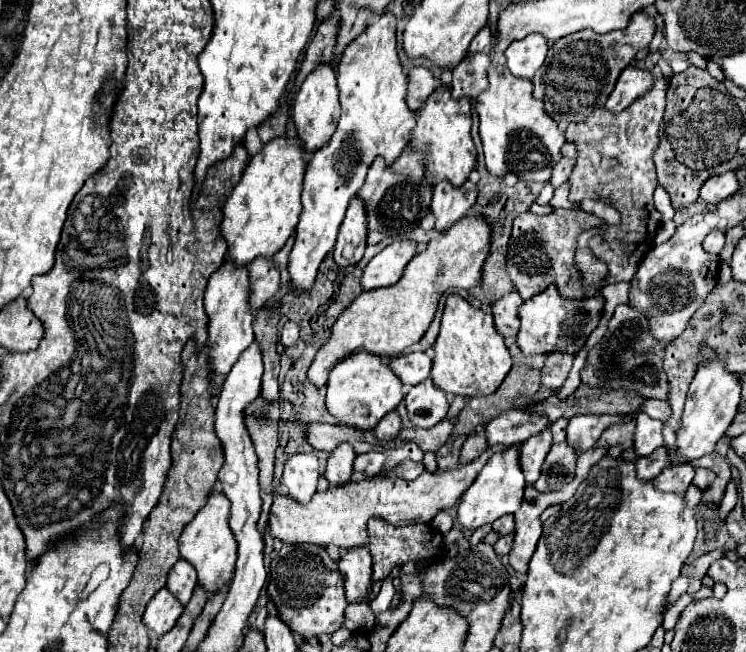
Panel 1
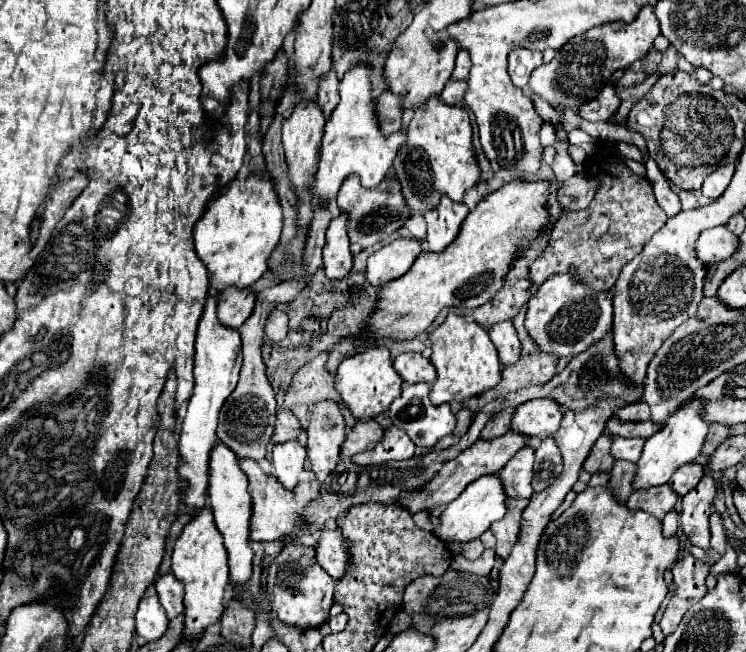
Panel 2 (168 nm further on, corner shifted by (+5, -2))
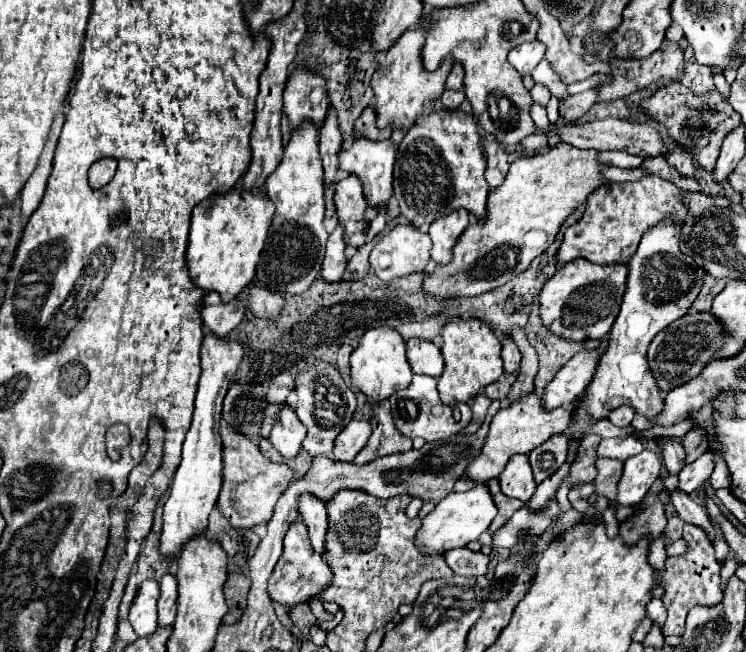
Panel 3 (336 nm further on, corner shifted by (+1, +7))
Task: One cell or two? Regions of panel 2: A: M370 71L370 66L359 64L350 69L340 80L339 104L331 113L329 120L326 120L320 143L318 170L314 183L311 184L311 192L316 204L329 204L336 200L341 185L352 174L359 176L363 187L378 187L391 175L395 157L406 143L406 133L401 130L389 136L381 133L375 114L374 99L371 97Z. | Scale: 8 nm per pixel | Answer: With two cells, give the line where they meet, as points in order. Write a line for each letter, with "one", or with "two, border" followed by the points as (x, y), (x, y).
A: one

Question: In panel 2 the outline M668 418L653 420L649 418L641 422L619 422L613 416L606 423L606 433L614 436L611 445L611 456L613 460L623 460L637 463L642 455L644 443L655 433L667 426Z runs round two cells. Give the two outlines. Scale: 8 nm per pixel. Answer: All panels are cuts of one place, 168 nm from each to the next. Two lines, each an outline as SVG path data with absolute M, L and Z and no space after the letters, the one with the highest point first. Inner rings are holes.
M613 416L606 423L606 433L612 436L624 438L649 439L655 433L663 430L667 426L668 418L663 420L653 420L649 418L641 422L619 422L619 419Z
M614 436L611 445L611 456L613 460L623 460L637 463L642 455L645 440L640 438L624 438Z

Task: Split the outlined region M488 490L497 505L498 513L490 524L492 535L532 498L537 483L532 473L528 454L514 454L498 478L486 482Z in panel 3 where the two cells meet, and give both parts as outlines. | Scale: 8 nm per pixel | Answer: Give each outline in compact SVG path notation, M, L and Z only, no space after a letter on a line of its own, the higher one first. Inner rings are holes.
M514 454L498 479L501 491L506 496L519 499L524 504L529 502L538 486L531 463L528 462L528 454Z
M493 478L490 482L486 482L488 490L491 491L491 496L497 505L498 513L490 524L490 532L492 535L496 534L496 531L500 530L500 527L507 522L507 519L511 518L511 515L515 514L516 510L523 508L524 503L521 503L519 499L510 498L501 491L499 485L499 479Z

